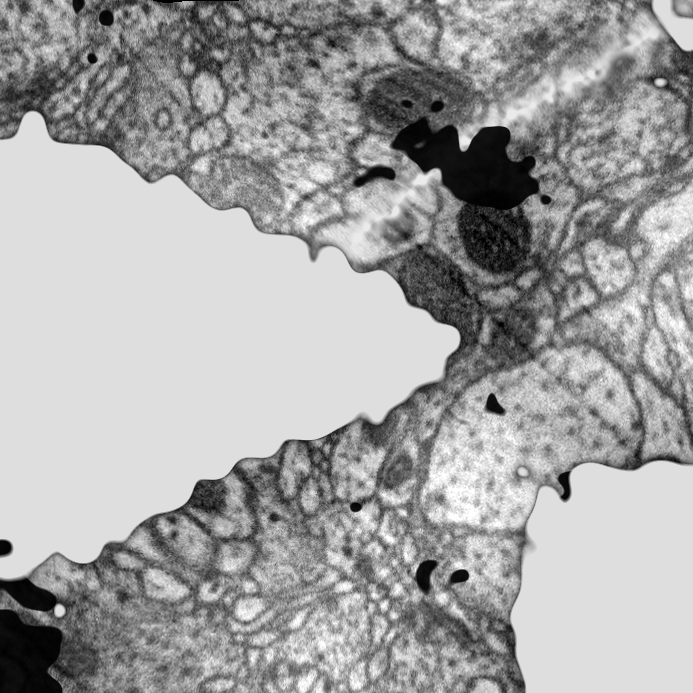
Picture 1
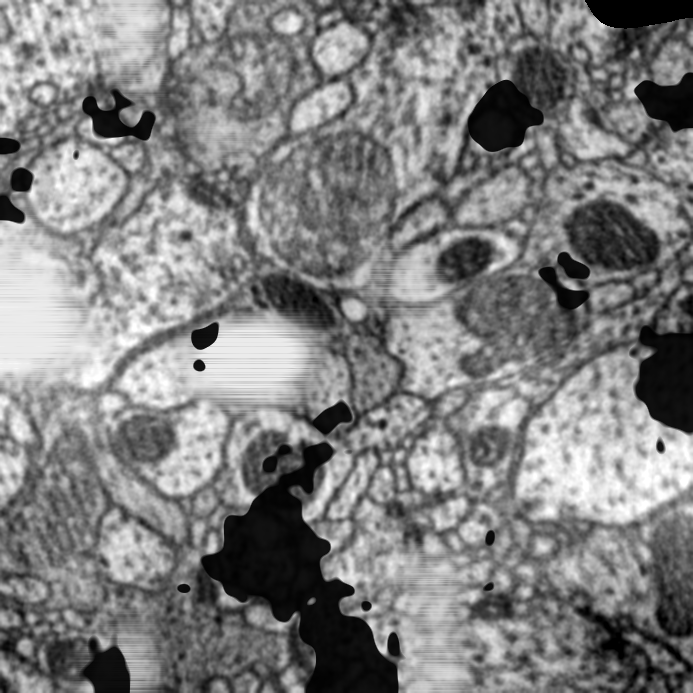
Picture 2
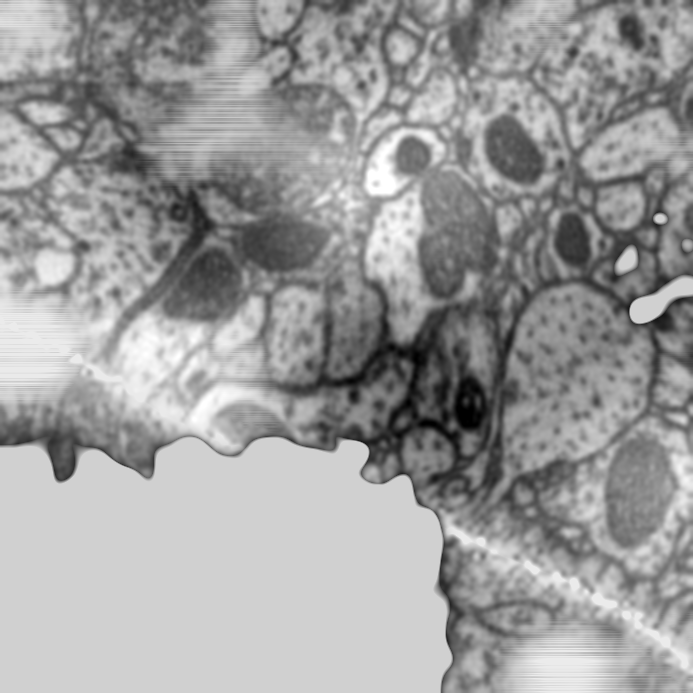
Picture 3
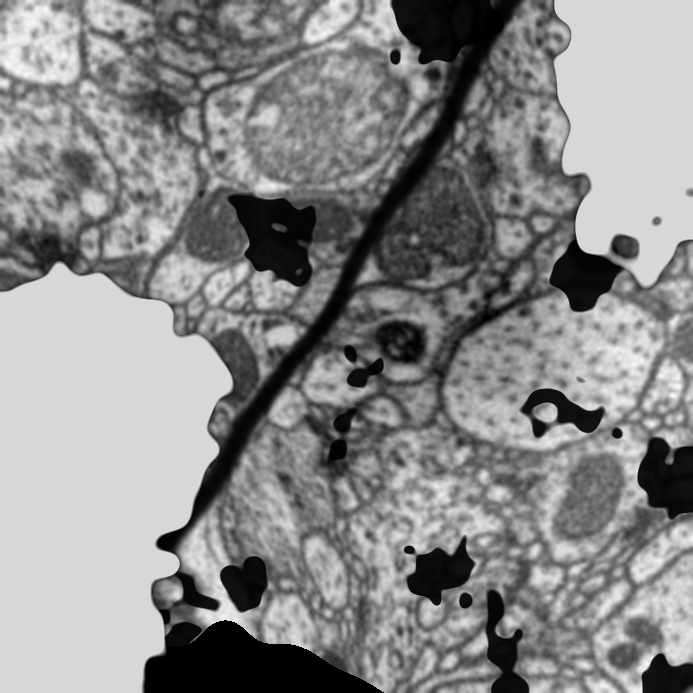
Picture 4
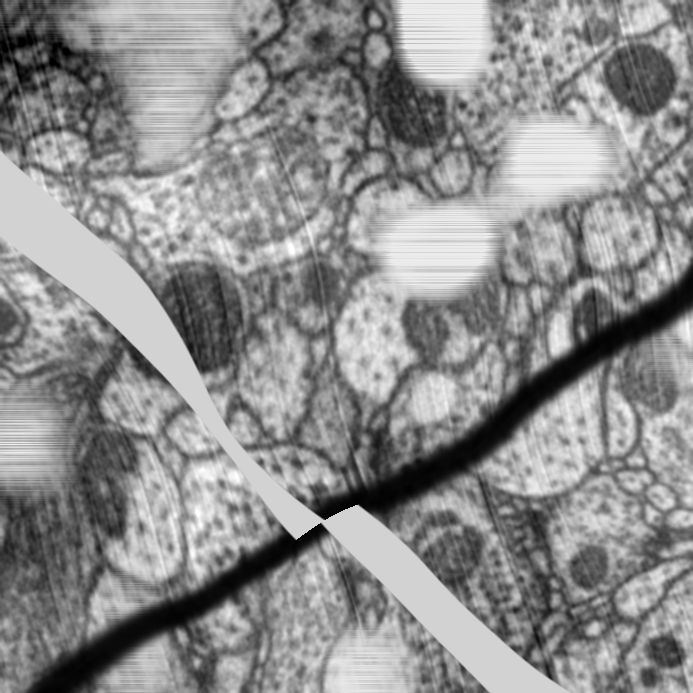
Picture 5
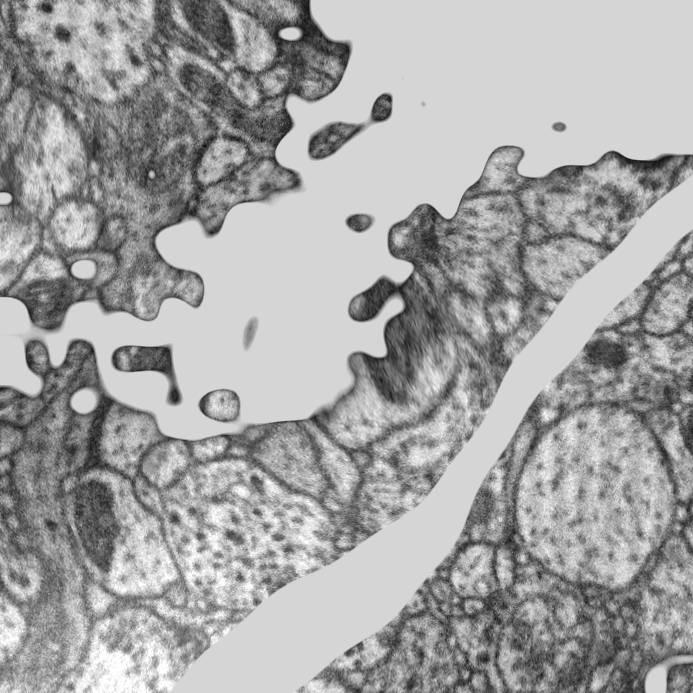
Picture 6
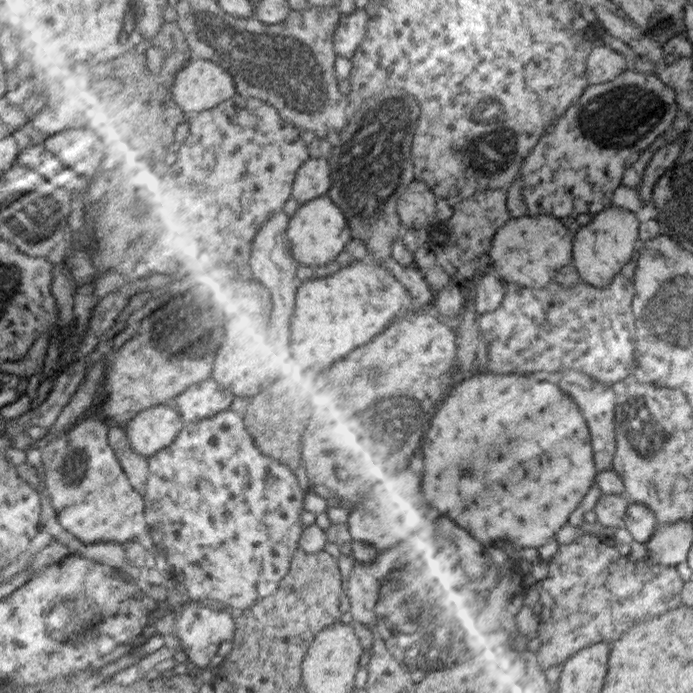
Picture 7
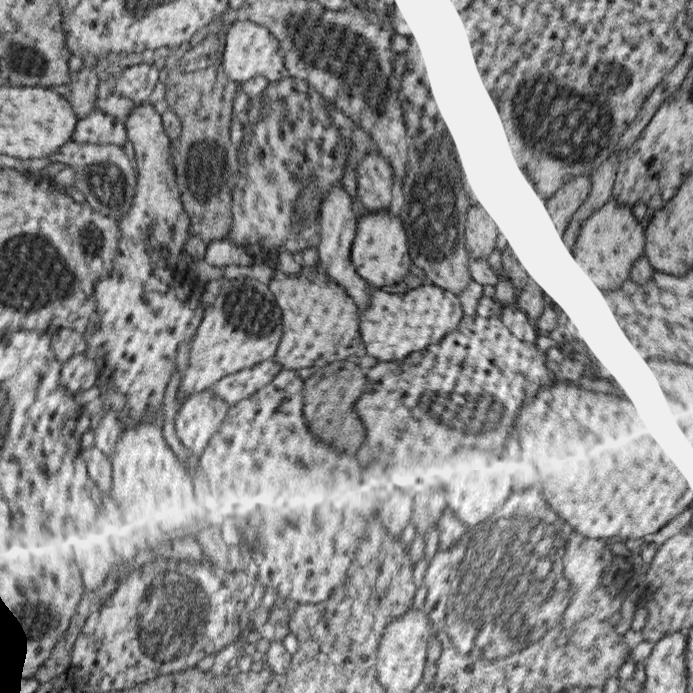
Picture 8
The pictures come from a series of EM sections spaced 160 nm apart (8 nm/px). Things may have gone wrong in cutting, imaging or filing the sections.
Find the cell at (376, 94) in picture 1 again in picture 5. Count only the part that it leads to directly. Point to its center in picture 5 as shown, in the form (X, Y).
(417, 95)

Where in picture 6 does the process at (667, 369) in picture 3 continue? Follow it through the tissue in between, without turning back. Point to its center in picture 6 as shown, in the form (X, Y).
(667, 425)

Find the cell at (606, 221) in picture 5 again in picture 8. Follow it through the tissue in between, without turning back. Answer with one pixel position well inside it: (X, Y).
(604, 250)

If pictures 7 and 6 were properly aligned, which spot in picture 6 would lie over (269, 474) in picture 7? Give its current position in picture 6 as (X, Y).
(288, 511)

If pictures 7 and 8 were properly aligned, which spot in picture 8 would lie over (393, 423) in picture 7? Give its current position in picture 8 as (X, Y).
(491, 410)

